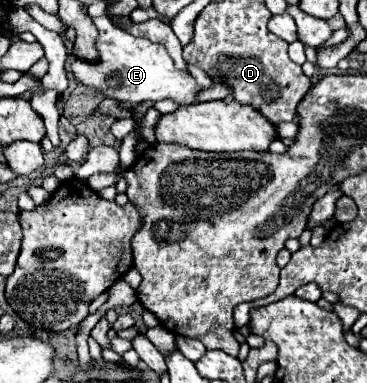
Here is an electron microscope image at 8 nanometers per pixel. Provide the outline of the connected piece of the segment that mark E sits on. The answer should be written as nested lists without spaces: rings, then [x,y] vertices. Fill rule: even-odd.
[[[98,16],[92,22],[100,32],[98,42],[96,42],[96,48],[100,52],[100,62],[90,64],[72,54],[70,68],[78,82],[92,86],[98,92],[102,92],[104,96],[120,100],[120,102],[138,104],[138,102],[146,102],[146,100],[158,102],[158,100],[166,100],[166,98],[170,98],[178,106],[188,106],[188,104],[196,102],[196,96],[202,88],[190,76],[190,72],[178,70],[174,66],[172,56],[168,54],[168,50],[162,44],[154,44],[148,38],[136,38],[136,36],[116,28],[108,16]]]

